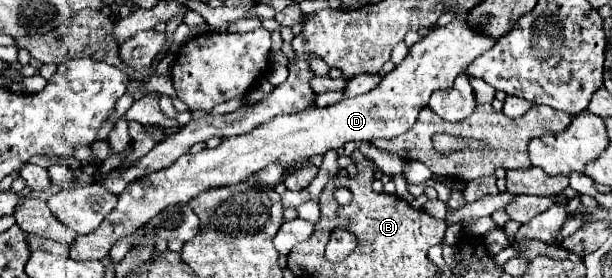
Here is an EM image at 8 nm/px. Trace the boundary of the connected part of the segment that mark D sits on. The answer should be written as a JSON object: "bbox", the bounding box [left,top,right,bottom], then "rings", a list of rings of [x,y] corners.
{"bbox":[70,16,494,260],"rings":[[[456,16],[448,26],[434,28],[420,42],[416,42],[408,56],[388,72],[382,82],[360,96],[340,100],[324,108],[306,108],[298,114],[282,114],[256,126],[252,132],[242,136],[232,136],[222,140],[216,148],[204,148],[198,154],[184,154],[172,166],[146,174],[132,182],[122,194],[116,208],[106,216],[106,220],[88,236],[78,236],[70,246],[70,258],[74,260],[102,260],[108,256],[110,248],[122,238],[130,236],[134,230],[144,226],[150,218],[160,214],[164,208],[174,204],[186,204],[196,194],[238,184],[250,174],[262,170],[270,162],[280,164],[286,172],[304,166],[312,156],[324,156],[332,148],[342,148],[348,142],[372,142],[376,138],[394,138],[404,134],[414,126],[418,114],[428,106],[430,96],[436,90],[446,90],[454,84],[458,74],[466,72],[466,66],[474,58],[482,56],[494,46],[494,38],[486,38],[474,32],[464,16]]]}

